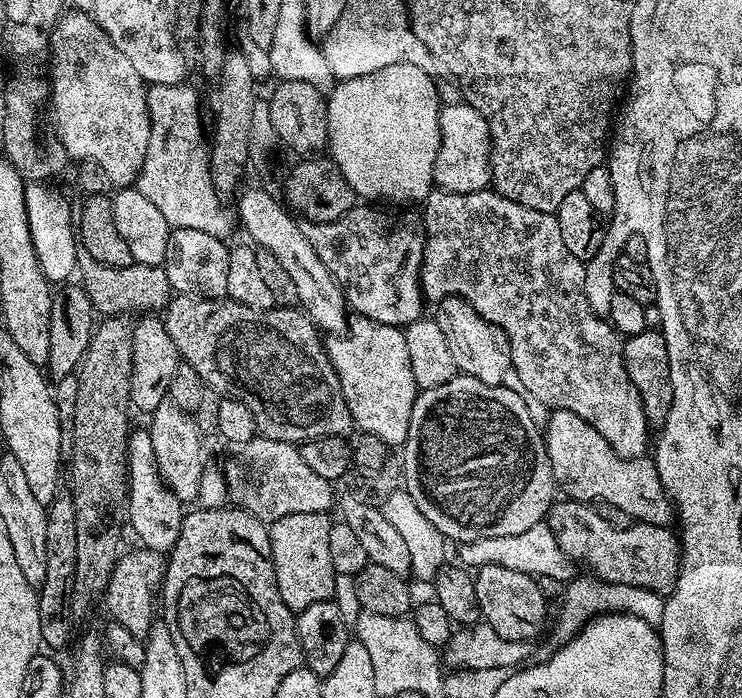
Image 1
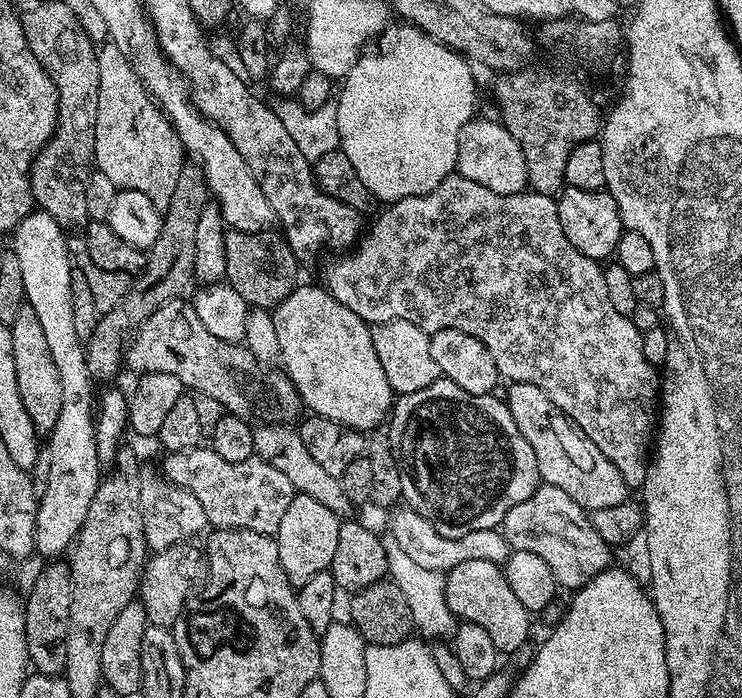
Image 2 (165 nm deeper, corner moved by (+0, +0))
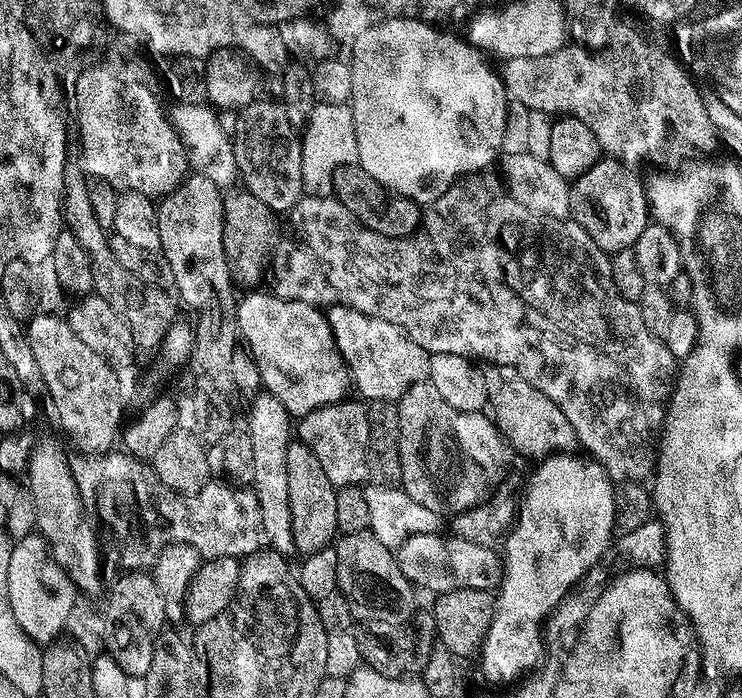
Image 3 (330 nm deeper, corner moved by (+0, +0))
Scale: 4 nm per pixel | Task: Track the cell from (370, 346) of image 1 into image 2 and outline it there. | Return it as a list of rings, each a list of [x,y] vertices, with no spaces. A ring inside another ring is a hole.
[[[301,283],[276,305],[272,321],[278,332],[279,363],[309,413],[357,430],[376,428],[389,419],[394,393],[378,362],[372,328],[335,300],[327,287]]]

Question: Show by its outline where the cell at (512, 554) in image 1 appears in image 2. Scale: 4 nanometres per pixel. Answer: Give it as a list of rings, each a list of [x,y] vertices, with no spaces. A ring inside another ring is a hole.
[[[397,507],[392,514],[391,539],[396,540],[398,546],[402,546],[402,550],[405,551],[408,558],[418,562],[418,566],[422,566],[426,570],[446,574],[451,568],[462,562],[474,562],[474,558],[482,558],[482,562],[503,565],[509,556],[510,549],[504,533],[495,528],[474,530],[474,534],[462,534],[462,538],[446,538],[442,534],[438,534],[438,530],[434,530],[432,523],[426,518],[422,518],[422,514],[418,514],[410,507]]]

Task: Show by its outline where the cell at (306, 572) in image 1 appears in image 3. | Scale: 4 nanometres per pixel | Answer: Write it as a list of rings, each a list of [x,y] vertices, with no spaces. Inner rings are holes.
[[[289,443],[286,450],[286,482],[293,549],[297,553],[300,551],[300,554],[307,554],[329,547],[338,536],[335,502],[337,489],[333,488],[330,478],[326,478],[326,473],[319,465],[318,458],[314,458],[314,454],[305,444]]]

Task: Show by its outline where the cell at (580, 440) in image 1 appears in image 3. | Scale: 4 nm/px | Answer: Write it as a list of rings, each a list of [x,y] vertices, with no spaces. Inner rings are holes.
[[[493,364],[483,369],[488,395],[487,407],[490,415],[496,421],[497,428],[508,441],[513,453],[524,456],[545,458],[557,454],[572,454],[577,451],[578,441],[574,426],[562,414],[562,410],[542,390],[534,390],[518,370],[510,366]]]

